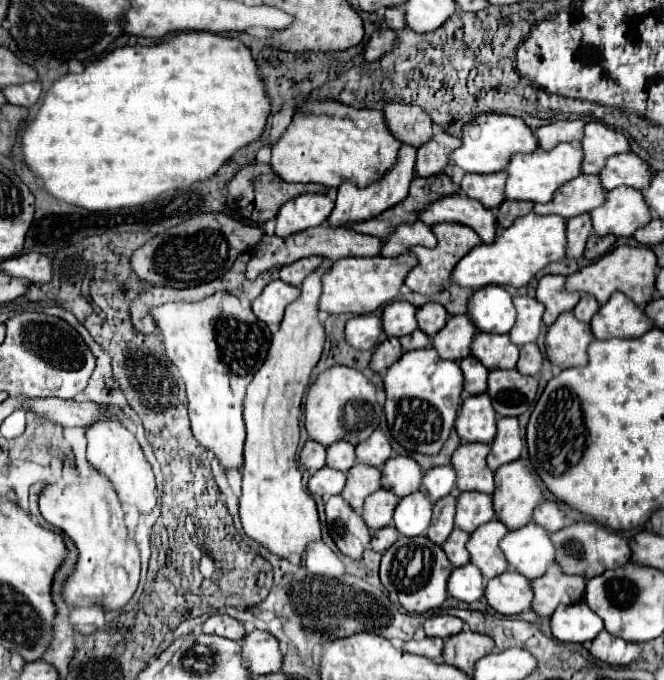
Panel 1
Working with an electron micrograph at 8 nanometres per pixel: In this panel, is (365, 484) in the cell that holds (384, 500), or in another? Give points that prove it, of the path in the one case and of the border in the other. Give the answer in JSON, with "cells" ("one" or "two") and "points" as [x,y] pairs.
{"cells":"two","points":[[361,514],[364,501],[368,498],[368,495],[371,495],[372,493],[379,491],[381,488]]}

